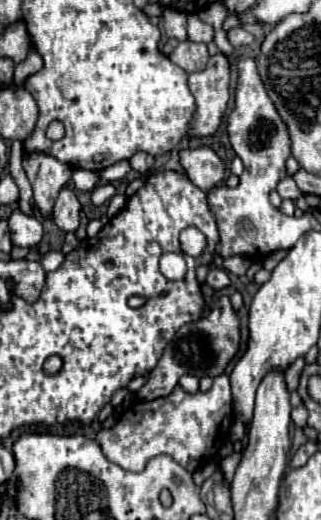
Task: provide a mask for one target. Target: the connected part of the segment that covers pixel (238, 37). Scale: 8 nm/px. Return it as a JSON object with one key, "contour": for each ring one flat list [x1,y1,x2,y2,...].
{"contour":[[230,28,226,34,228,34,228,40,230,40,230,44,232,44,234,48,240,48,242,44,250,44,250,42,254,40,254,36,248,34,248,32,242,30,242,28]]}

